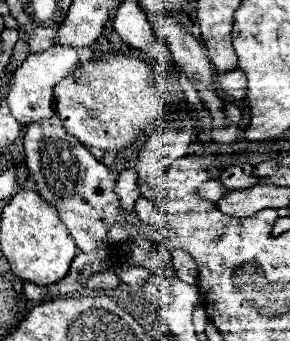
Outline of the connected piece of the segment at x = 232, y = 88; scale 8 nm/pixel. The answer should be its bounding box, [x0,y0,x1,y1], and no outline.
[215,70,247,100]

